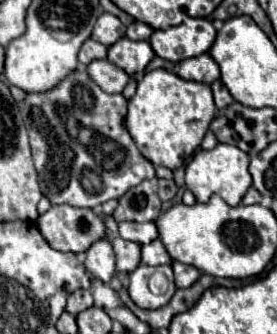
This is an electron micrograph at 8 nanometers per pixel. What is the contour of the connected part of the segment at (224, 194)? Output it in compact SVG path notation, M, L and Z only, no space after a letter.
M218 143L210 151L196 151L192 161L186 165L186 187L194 193L194 197L200 203L210 201L214 193L218 193L230 207L236 207L242 203L244 193L252 187L252 175L248 173L248 161L250 157L238 149L236 145Z

